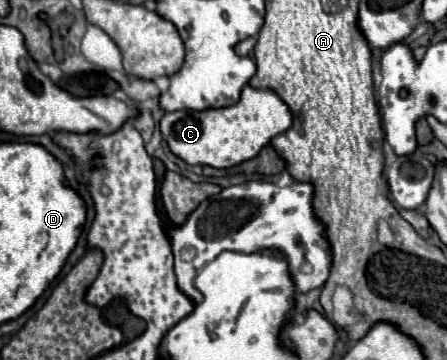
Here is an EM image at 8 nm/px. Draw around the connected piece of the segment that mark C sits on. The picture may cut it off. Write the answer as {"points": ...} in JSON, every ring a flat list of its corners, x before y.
{"points":[[245,87,241,99,223,109,209,111,173,111,159,121,163,139,173,155,189,165,209,165,215,169,229,169,247,159,253,159,269,141,291,127,291,111,273,91]]}

